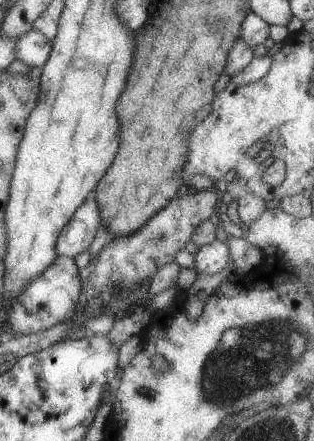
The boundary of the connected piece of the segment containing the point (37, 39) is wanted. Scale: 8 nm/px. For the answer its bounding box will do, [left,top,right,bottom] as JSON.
[14,28,52,69]

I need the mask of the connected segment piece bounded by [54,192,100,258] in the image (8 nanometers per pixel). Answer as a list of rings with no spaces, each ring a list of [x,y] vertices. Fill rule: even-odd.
[[[91,192],[89,197],[77,206],[69,222],[61,229],[54,246],[57,255],[73,257],[87,249],[100,222],[96,200]]]

